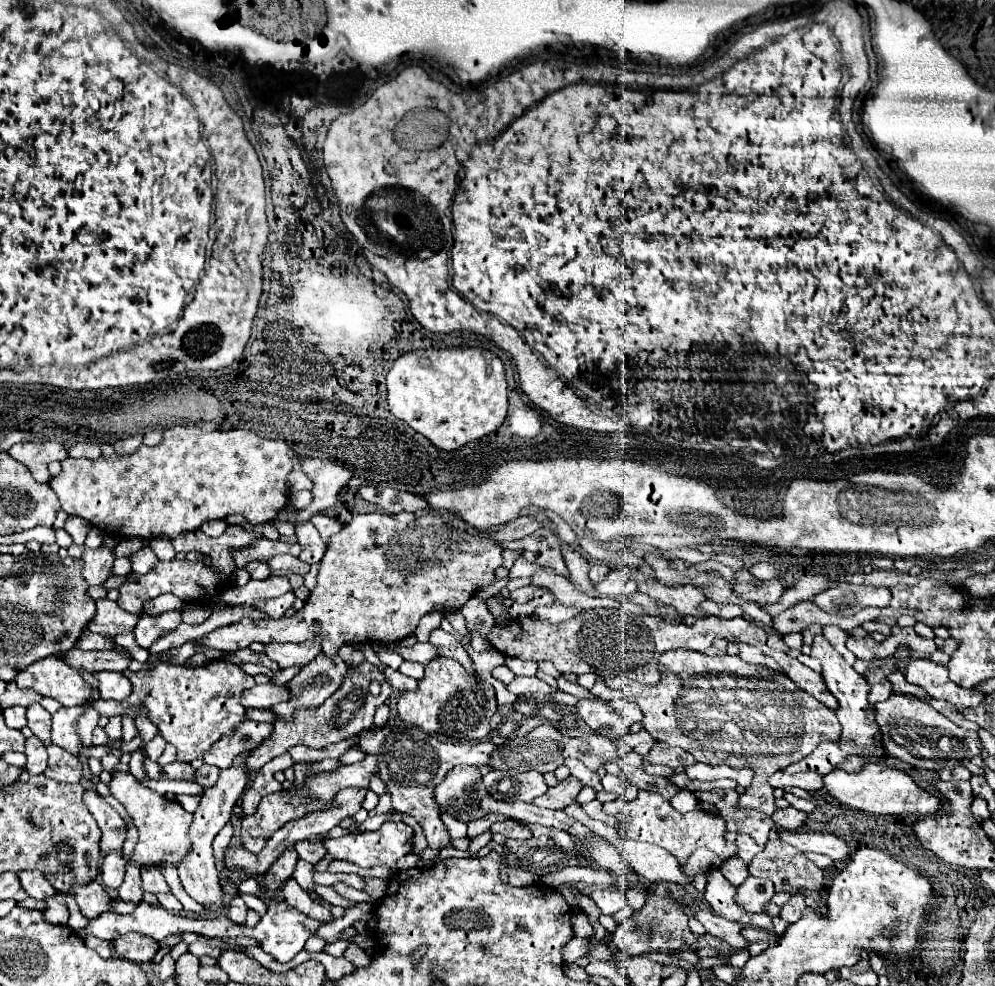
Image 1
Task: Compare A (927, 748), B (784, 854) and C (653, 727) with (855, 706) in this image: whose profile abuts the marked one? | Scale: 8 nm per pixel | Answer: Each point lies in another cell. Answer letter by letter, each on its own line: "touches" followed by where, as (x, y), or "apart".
A: touches (876, 723)
B: apart
C: touches (840, 725)

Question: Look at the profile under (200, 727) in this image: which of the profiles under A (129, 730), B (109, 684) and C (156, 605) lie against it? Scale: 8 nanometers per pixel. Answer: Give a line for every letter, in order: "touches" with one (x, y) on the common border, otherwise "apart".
A: touches (129, 714)
B: touches (123, 698)
C: apart

